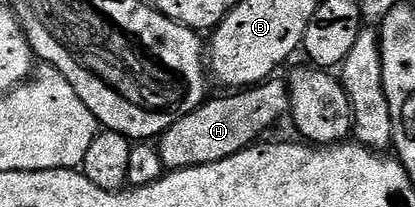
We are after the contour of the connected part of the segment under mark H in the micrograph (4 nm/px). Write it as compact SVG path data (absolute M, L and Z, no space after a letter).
M273 77L256 87L225 93L222 99L206 98L199 109L187 113L187 117L179 117L175 125L160 135L156 149L169 171L182 171L223 161L254 146L264 131L271 130L284 115L286 118L289 114L289 88L286 80Z

